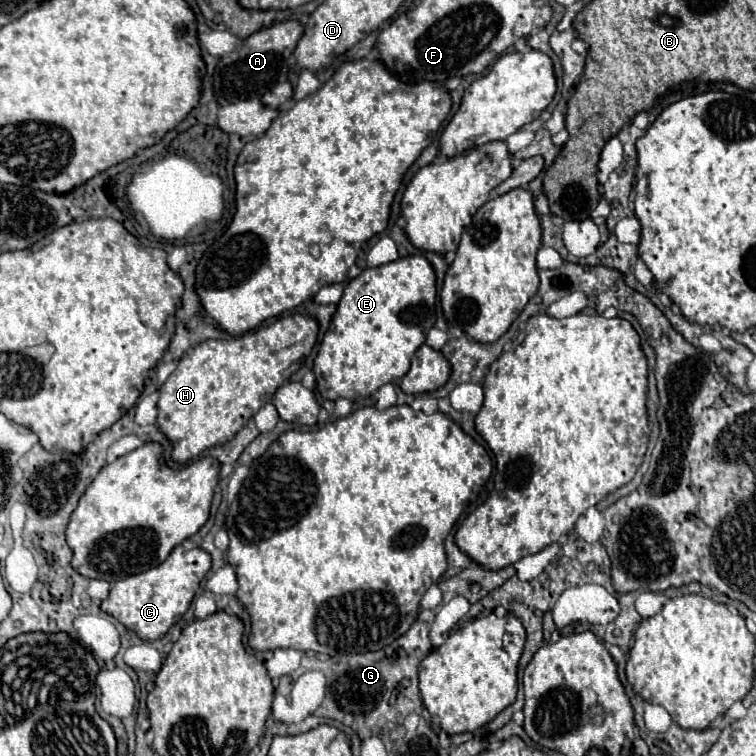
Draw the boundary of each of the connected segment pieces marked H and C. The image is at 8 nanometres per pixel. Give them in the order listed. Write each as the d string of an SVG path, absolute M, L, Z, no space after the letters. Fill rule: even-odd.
M289 314L243 336L235 336L229 340L205 340L197 344L189 354L185 354L175 372L161 386L157 402L157 426L173 442L173 460L185 464L189 460L195 460L203 450L231 440L249 422L249 418L257 414L261 406L271 402L277 388L281 388L291 378L291 374L295 374L303 366L307 354L317 342L317 334L317 318Z
M177 546L163 564L115 582L109 596L101 602L101 610L115 616L129 630L137 632L139 638L147 642L159 640L189 610L195 592L199 590L199 584L209 570L211 556L203 548L193 546L187 550L185 546Z

